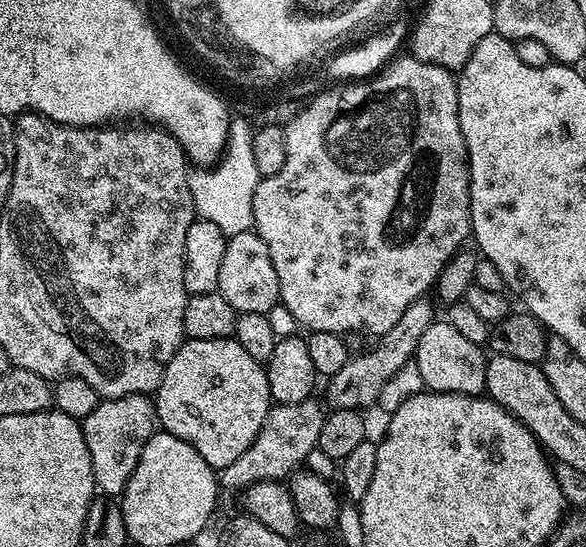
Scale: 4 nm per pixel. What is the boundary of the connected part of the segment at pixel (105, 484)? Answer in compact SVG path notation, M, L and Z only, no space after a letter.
M132 393L101 399L95 409L81 421L81 430L91 451L94 486L110 499L120 498L139 463L147 439L155 431L155 405L146 394Z

